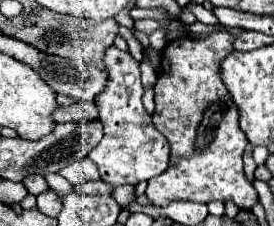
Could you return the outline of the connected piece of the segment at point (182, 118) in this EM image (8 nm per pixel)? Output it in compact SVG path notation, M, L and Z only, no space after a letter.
M227 31L211 33L205 39L183 35L169 41L161 51L161 75L155 83L155 113L151 117L153 125L171 143L171 161L169 167L161 175L149 179L147 185L147 197L157 207L165 207L171 201L233 201L237 207L251 209L257 201L257 191L243 173L243 151L249 145L249 139L239 127L239 109L221 79L221 61L233 53L233 41L235 35Z

